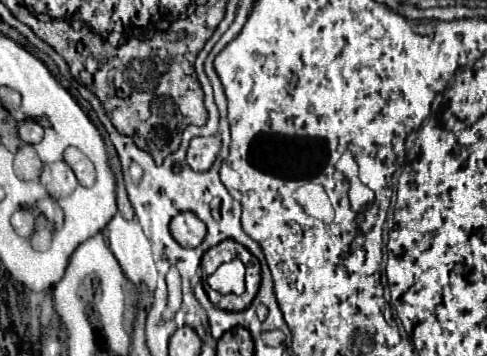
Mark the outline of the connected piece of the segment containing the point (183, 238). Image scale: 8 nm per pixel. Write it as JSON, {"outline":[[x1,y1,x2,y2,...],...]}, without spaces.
{"outline":[[178,212,170,220,170,232,180,246,196,248,206,236,206,224,192,212]]}

